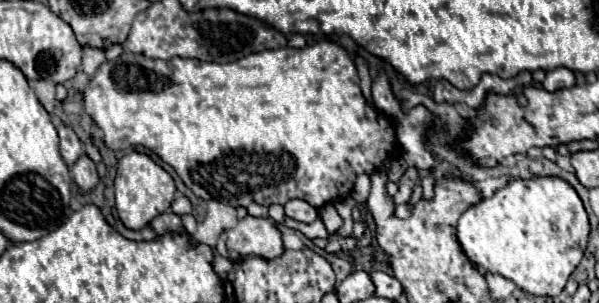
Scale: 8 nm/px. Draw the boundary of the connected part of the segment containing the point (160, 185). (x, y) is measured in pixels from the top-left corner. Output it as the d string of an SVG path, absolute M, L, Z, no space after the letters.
M130 151L118 161L116 169L116 181L114 181L114 197L116 197L116 209L120 215L120 221L128 229L142 229L148 225L156 215L170 209L170 203L174 201L174 179L158 165L154 163L146 153Z

